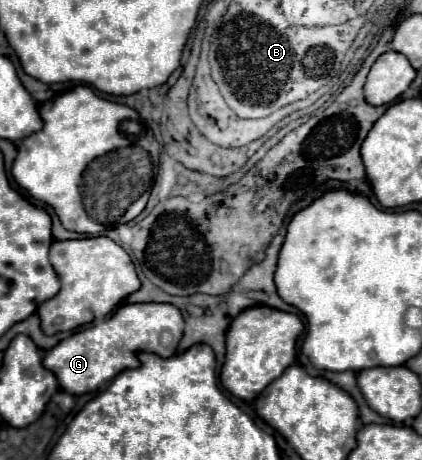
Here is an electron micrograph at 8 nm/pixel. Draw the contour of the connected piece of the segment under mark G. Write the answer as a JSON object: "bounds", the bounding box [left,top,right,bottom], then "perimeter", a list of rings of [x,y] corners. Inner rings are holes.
{"bounds":[43,303,183,395],"perimeter":[[[137,303],[119,307],[109,319],[97,321],[95,325],[81,329],[53,349],[47,351],[43,365],[51,369],[63,391],[71,395],[83,395],[99,389],[111,381],[123,369],[135,367],[135,353],[147,351],[159,357],[171,357],[177,351],[183,335],[183,317],[175,305],[167,303]],[[167,331],[167,343],[161,343],[161,335]]]}

